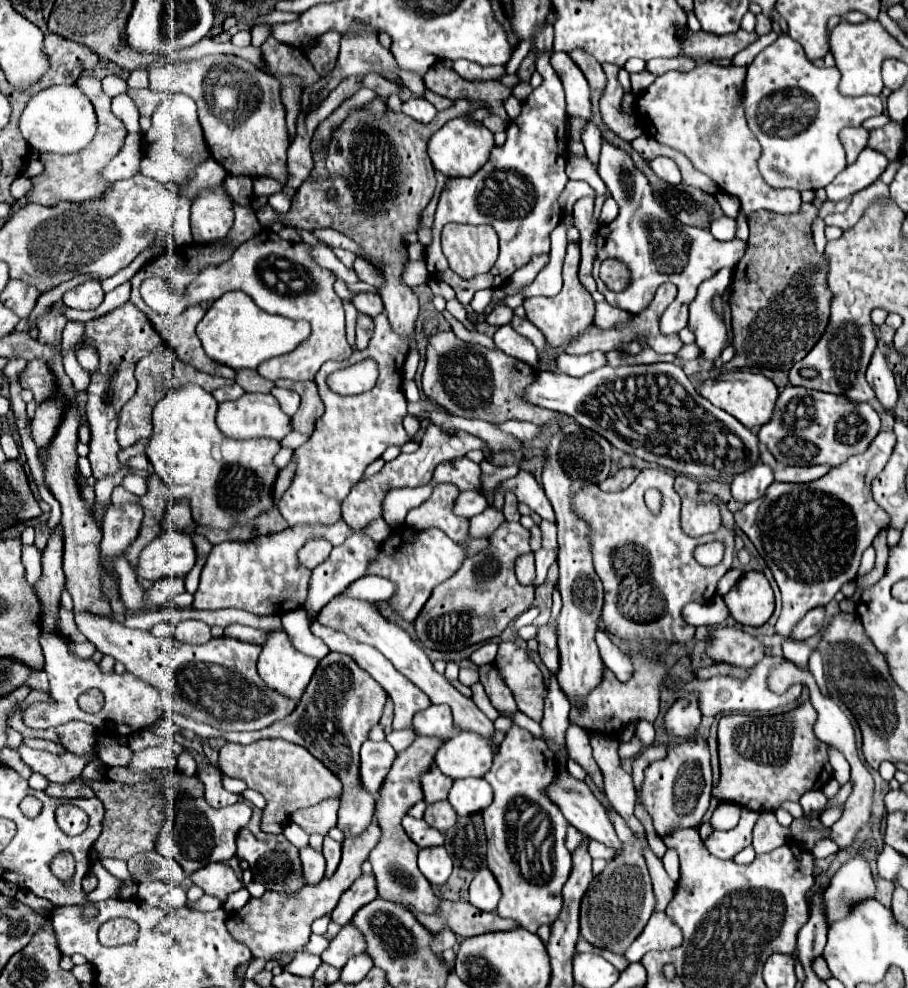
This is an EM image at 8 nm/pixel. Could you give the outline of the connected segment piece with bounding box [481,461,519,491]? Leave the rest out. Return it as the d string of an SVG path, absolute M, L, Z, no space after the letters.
M489 461L481 463L481 471L483 471L483 487L487 487L487 491L491 491L497 483L501 483L503 479L509 479L513 475L517 475L519 467L517 465L505 465L505 467L497 467L491 465Z

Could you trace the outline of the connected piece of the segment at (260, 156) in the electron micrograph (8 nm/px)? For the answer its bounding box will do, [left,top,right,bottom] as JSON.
[149,55,289,183]

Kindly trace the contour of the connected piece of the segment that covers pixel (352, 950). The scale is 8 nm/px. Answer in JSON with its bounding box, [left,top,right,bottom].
[321,925,367,969]

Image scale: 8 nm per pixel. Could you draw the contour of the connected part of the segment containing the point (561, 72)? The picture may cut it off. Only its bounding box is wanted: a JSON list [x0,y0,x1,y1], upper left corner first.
[551,53,591,119]

